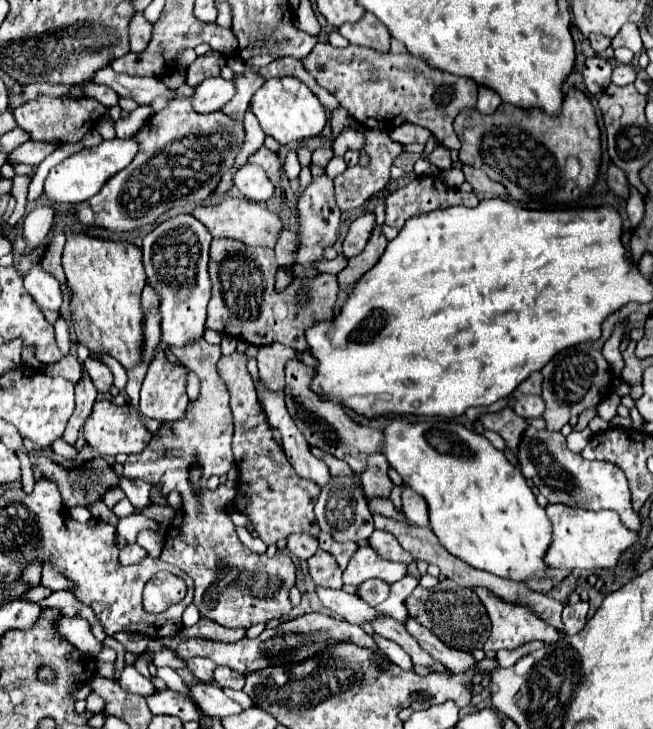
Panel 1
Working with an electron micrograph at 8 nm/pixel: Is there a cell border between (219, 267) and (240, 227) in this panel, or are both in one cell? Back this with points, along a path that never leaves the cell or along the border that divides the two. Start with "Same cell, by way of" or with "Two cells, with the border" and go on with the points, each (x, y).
Two cells, with the border (213, 238), (227, 237), (230, 239), (242, 241), (242, 243), (245, 243), (250, 247), (267, 247), (274, 250)

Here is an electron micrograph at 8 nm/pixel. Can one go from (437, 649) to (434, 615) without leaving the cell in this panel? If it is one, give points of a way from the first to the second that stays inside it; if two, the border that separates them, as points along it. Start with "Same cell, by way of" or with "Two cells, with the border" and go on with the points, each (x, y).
Two cells, with the border (409, 618), (429, 629), (440, 641), (443, 641), (451, 648), (472, 653)

